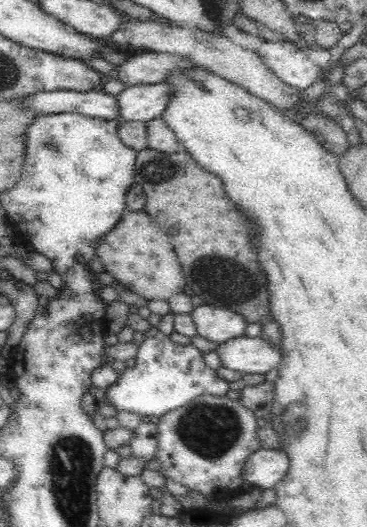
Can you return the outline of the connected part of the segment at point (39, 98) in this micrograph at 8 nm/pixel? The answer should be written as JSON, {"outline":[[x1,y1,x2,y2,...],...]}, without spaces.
{"outline":[[68,89,38,91,24,97,22,106,38,115,72,112,117,121,120,115,116,96,96,89,84,93]]}

